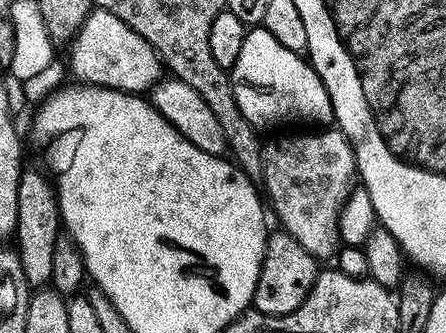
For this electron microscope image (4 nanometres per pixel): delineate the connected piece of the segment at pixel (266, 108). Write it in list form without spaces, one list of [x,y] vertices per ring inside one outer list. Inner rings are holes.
[[[253,25],[246,30],[243,49],[239,49],[237,58],[235,83],[238,100],[244,101],[246,104],[249,102],[261,115],[293,115],[296,111],[309,111],[310,119],[321,122],[321,125],[330,124],[334,120],[330,95],[317,71],[314,71],[300,54],[279,45],[279,41],[275,41],[275,37],[271,37],[271,33],[267,33],[267,29],[263,25]]]

